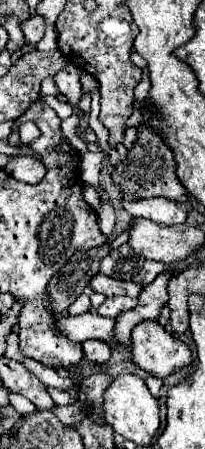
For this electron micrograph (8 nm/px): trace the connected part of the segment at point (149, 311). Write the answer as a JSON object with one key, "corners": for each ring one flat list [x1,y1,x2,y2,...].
{"corners":[[164,270,156,276,156,280,148,286,144,286,138,306,134,310,128,310,118,316,116,320,116,340,120,346,130,346,130,326,136,326,144,320,158,320,162,308,168,302,168,280,174,276,174,272]]}

